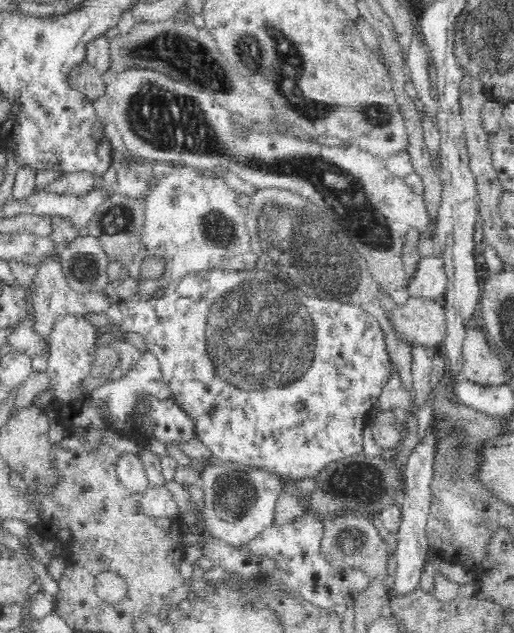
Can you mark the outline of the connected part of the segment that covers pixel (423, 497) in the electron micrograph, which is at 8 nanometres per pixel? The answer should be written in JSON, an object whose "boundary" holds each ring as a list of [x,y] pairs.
{"boundary":[[[431,425],[427,429],[425,437],[412,449],[408,455],[408,461],[404,470],[404,501],[401,506],[401,523],[396,532],[398,545],[395,550],[396,569],[394,577],[394,594],[406,594],[418,586],[420,576],[423,573],[424,561],[428,553],[428,540],[425,536],[425,525],[431,506],[431,491],[429,488],[433,474],[433,453],[435,452],[435,439],[431,433]]]}

